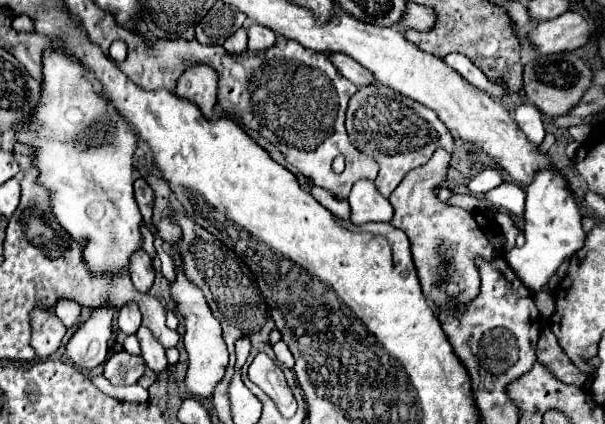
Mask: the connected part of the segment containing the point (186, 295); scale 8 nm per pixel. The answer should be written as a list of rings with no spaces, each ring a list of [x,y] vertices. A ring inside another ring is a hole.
[[[171,248],[171,256],[177,264],[177,280],[171,286],[171,296],[177,302],[179,312],[185,318],[185,328],[187,328],[187,332],[183,336],[185,350],[189,354],[189,368],[187,368],[187,376],[185,376],[185,388],[187,388],[187,392],[191,392],[197,398],[211,398],[217,384],[225,376],[225,368],[227,368],[227,360],[229,360],[227,346],[225,346],[223,336],[221,336],[219,320],[211,314],[203,292],[183,276],[183,270],[179,266],[179,254],[175,252],[175,248]]]

